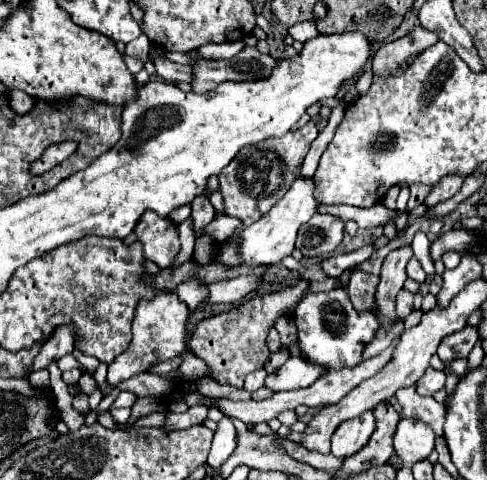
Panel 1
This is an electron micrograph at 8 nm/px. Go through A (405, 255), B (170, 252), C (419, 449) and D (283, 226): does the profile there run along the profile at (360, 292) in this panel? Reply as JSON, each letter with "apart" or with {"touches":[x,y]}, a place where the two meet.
{"A":{"touches":[375,292]},"B":"apart","C":"apart","D":"apart"}

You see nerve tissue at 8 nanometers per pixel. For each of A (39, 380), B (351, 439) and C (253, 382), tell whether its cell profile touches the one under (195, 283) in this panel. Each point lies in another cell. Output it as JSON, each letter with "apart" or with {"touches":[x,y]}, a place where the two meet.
{"A":"apart","B":"apart","C":"apart"}

